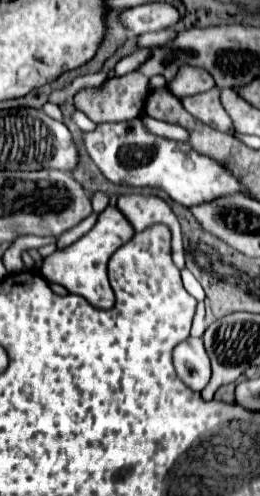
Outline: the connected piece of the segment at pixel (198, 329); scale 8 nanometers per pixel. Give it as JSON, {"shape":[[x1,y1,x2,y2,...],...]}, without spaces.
{"shape":[[203,302,197,304,197,312,195,312,195,320,193,320,193,328,191,328,191,336,203,336,207,324,205,324,205,306]]}

